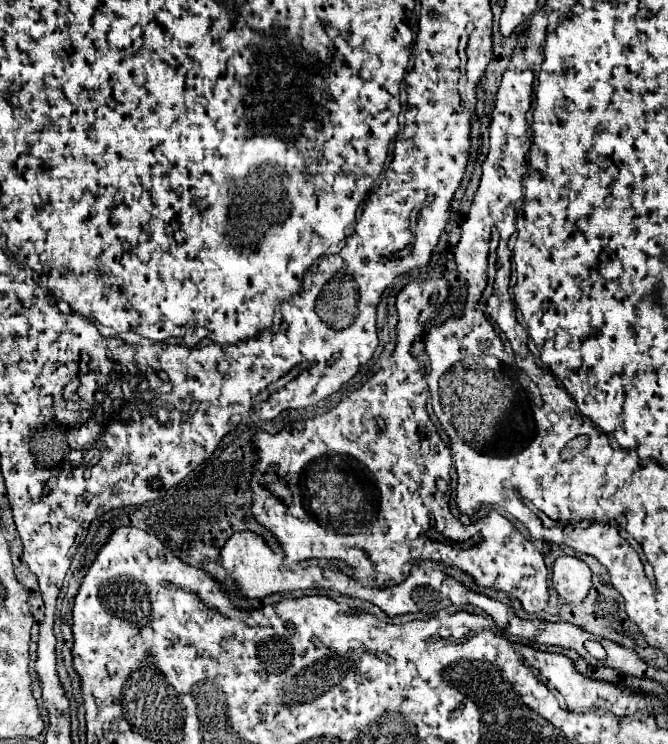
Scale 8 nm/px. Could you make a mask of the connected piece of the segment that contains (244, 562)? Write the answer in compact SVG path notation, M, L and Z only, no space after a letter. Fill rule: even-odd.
M250 530L232 534L230 540L224 544L220 556L222 556L224 568L238 582L240 592L246 598L252 598L252 600L254 598L264 598L264 596L274 594L274 592L292 592L292 590L304 590L304 588L322 588L322 586L330 584L328 580L324 580L322 570L318 566L306 566L306 568L294 570L288 564L284 564L282 556L278 556L260 534L250 532Z

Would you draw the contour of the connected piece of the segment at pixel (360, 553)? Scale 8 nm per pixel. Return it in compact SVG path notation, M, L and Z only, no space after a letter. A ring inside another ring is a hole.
M416 280L400 292L398 342L392 354L391 366L378 370L360 390L352 392L330 412L308 420L298 434L288 430L282 430L274 436L256 434L254 446L258 450L258 466L254 480L258 480L258 476L266 472L270 464L278 464L280 474L286 476L288 484L292 486L296 506L286 506L274 492L268 490L266 484L256 482L252 486L252 514L278 538L286 552L284 560L288 564L306 558L338 558L356 568L352 576L368 578L376 586L392 586L408 576L412 560L432 558L436 562L462 568L476 580L476 586L504 590L506 594L518 598L526 612L534 614L544 610L548 604L548 568L544 564L542 552L508 518L495 510L486 518L466 526L460 524L448 508L448 468L452 464L450 448L442 442L426 412L428 375L424 365L410 356L410 344L420 332L424 332L420 314L432 306L432 300L436 300L438 294L442 298L436 300L436 308L448 296L448 284L444 282L446 280Z

